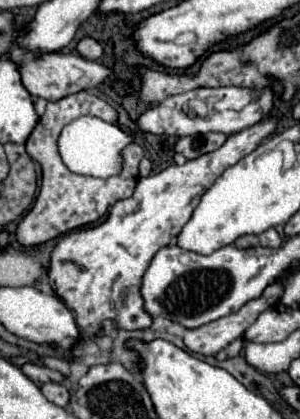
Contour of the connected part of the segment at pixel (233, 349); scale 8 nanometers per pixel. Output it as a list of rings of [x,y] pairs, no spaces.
[[[237,337],[235,341],[231,341],[225,349],[221,349],[219,353],[217,353],[217,359],[227,359],[227,357],[237,357],[239,353],[241,353],[241,349],[243,349],[243,337]]]

